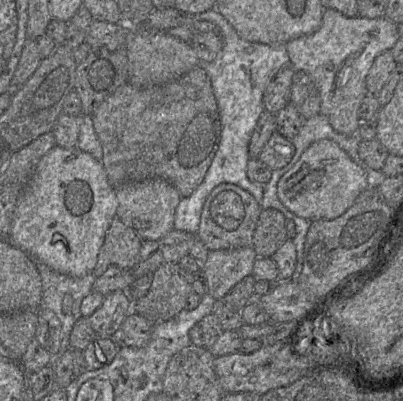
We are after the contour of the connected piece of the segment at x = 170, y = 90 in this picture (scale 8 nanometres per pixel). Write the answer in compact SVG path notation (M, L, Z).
M201 66L162 85L136 88L126 83L98 106L92 119L102 146L101 163L114 188L126 182L162 178L177 189L181 198L190 196L203 181L217 151L222 132L212 83Z

